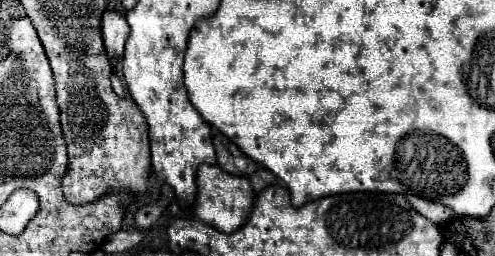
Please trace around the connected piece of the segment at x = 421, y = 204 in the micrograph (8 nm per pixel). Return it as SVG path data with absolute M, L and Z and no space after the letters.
M407 196L407 200L409 200L409 204L413 204L413 208L417 212L421 212L421 216L425 216L427 220L433 220L435 224L443 224L445 220L451 220L455 216L451 208L441 206L437 202L427 202L419 196Z

